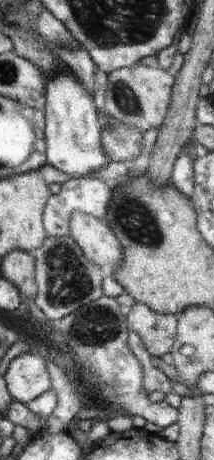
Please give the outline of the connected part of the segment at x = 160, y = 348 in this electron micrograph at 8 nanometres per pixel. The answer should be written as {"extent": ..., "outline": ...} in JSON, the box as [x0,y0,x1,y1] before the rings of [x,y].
{"extent":[126,303,178,356],"outline":[[[135,303],[126,310],[128,330],[141,337],[151,356],[165,356],[172,349],[178,317],[159,314],[143,303]]]}

